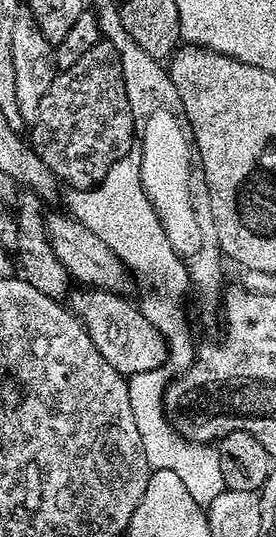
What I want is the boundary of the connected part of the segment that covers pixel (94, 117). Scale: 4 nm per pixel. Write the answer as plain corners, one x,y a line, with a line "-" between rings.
100,42
74,66
62,69
45,98
41,98
41,110
30,128
31,147
64,185
86,190
100,184
111,167
137,144
121,62
114,46

